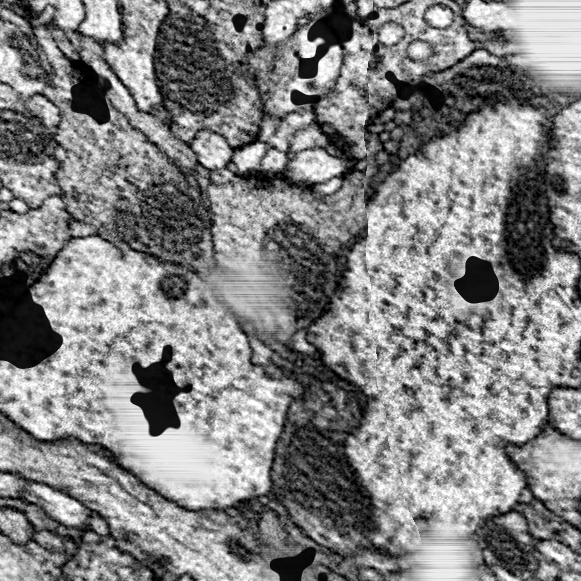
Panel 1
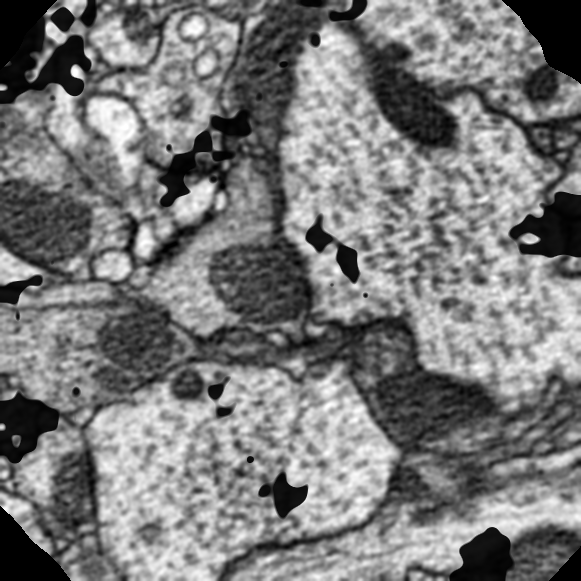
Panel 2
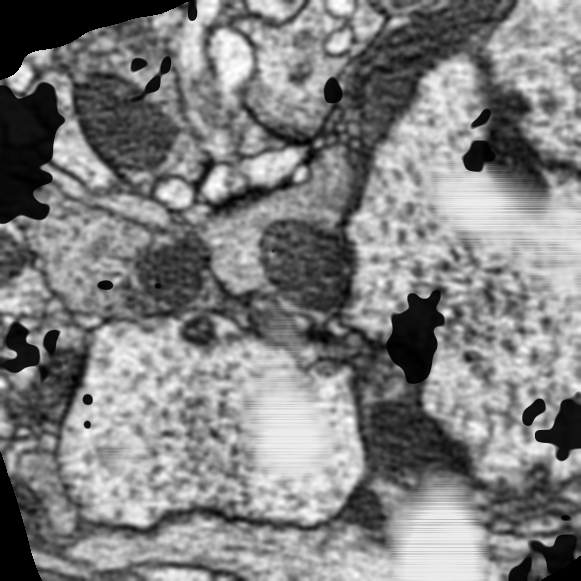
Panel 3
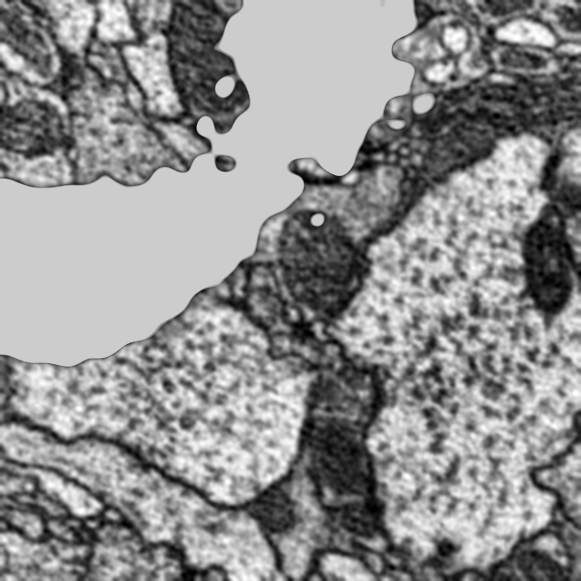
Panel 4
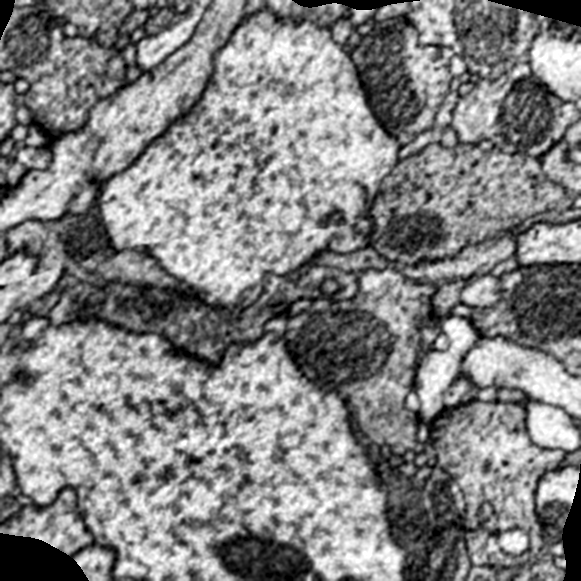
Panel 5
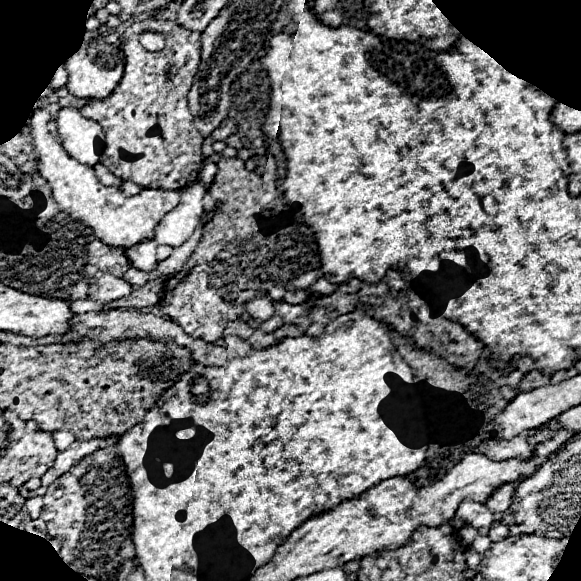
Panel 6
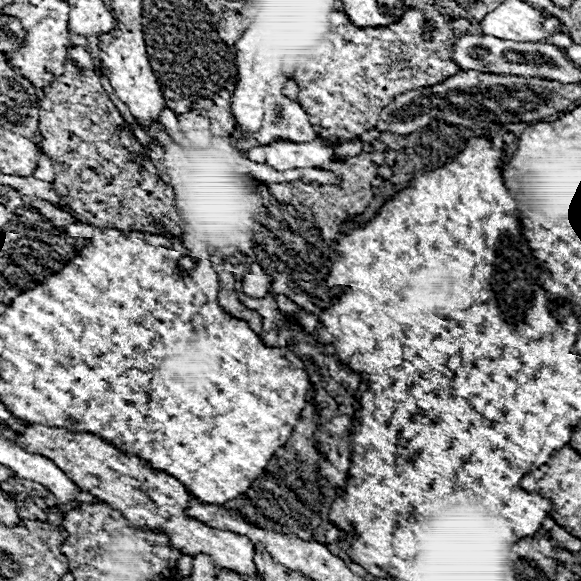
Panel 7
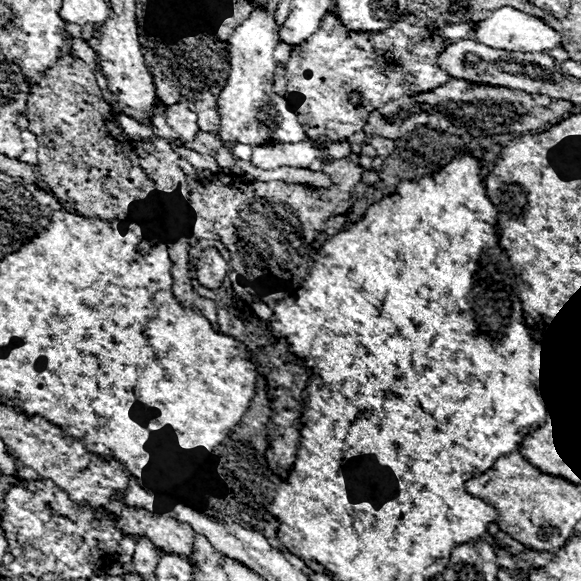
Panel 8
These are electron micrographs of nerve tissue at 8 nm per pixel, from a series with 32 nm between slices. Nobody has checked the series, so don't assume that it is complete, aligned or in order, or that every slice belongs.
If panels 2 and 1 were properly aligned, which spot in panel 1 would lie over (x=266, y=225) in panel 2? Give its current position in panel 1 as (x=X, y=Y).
(x=344, y=236)

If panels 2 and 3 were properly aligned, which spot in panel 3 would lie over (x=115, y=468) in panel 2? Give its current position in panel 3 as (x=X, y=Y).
(x=101, y=381)

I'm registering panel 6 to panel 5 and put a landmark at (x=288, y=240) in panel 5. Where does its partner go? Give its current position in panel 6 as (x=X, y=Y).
(x=287, y=365)

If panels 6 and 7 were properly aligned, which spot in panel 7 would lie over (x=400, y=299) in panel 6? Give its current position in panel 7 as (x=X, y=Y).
(x=340, y=395)

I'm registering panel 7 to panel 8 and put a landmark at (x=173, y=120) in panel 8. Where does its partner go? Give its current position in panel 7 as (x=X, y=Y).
(x=185, y=128)

